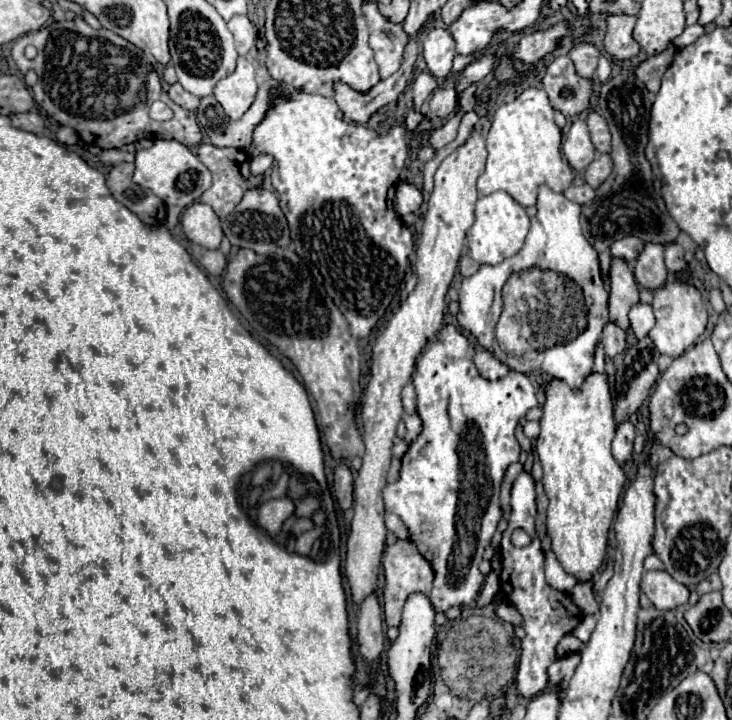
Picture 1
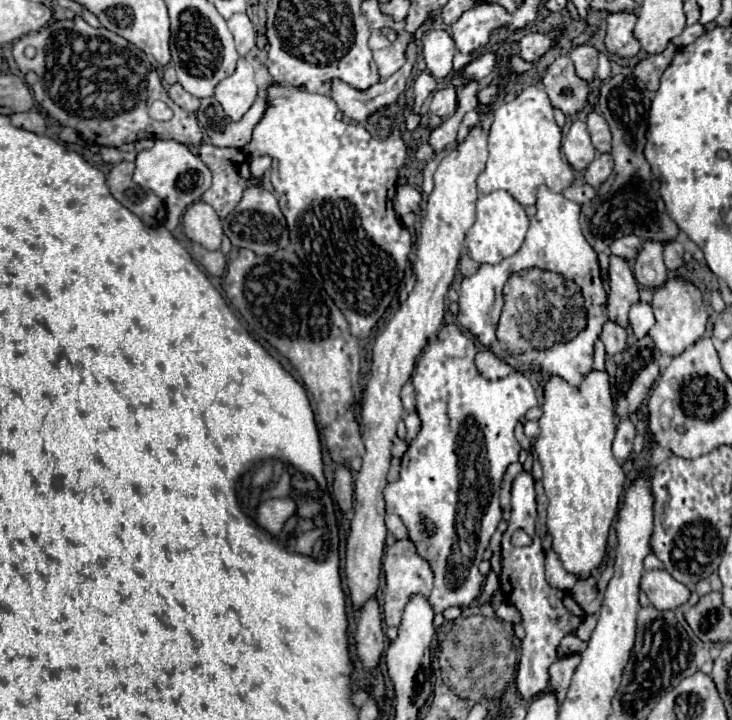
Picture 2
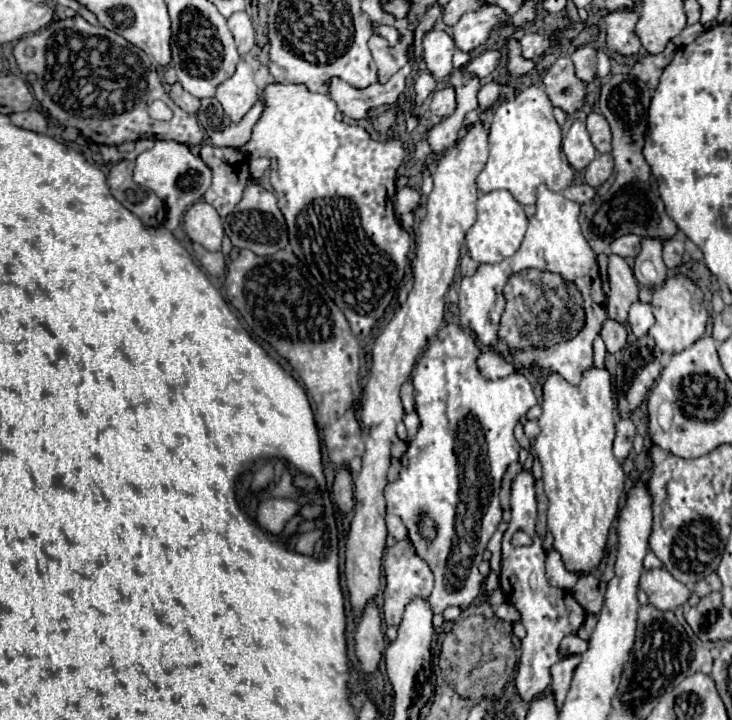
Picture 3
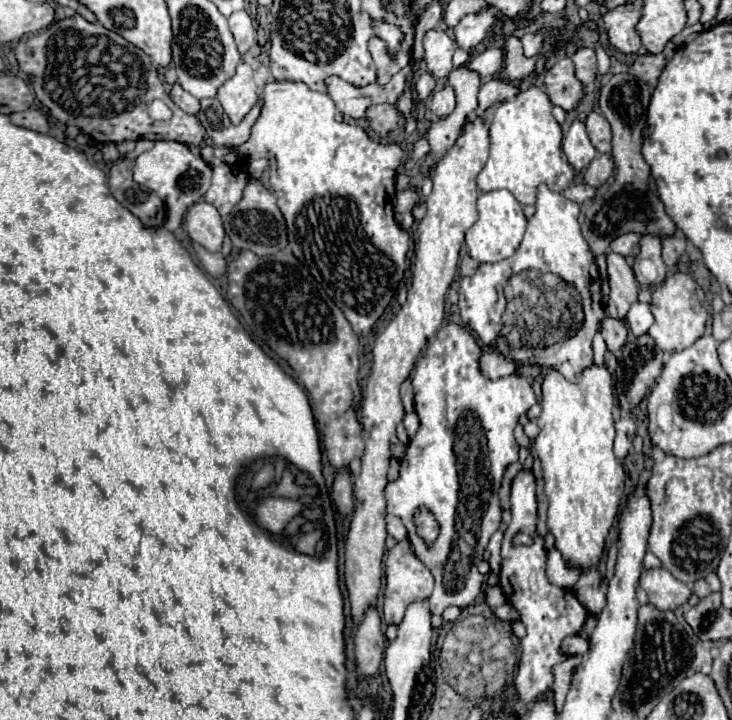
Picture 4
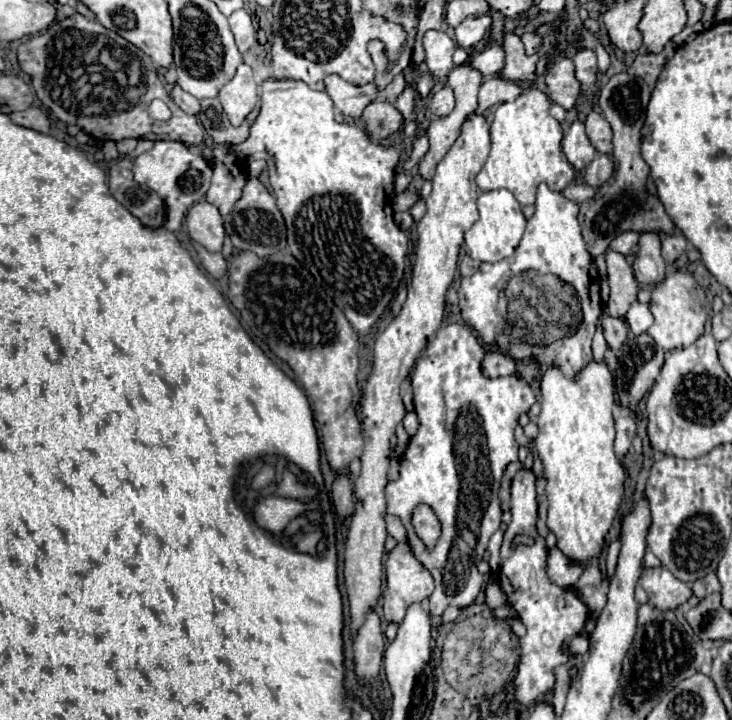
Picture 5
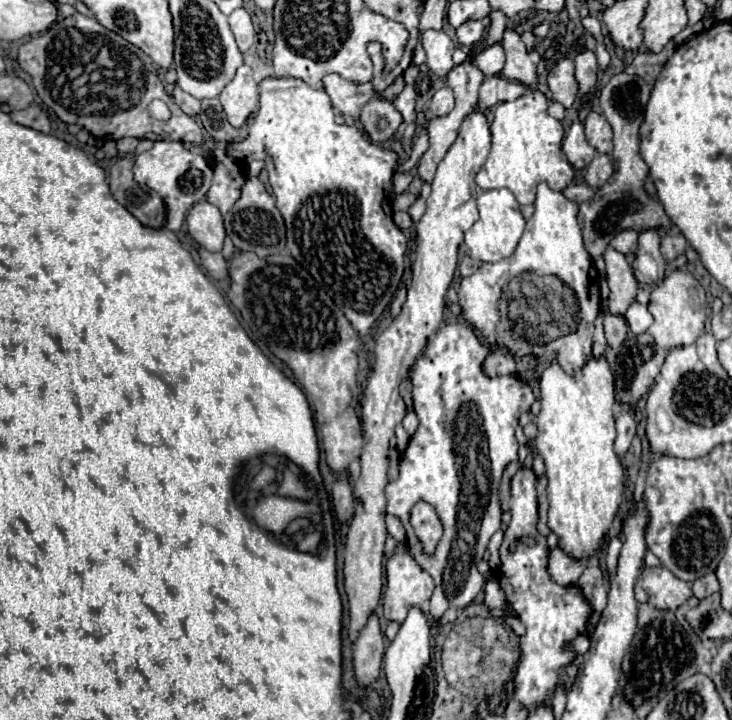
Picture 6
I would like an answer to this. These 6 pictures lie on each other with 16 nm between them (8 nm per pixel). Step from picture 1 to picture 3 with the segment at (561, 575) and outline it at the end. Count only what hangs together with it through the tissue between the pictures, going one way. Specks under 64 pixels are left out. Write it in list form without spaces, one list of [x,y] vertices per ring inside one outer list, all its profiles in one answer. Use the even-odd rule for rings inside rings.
[[[548,550],[548,558],[546,558],[546,576],[550,580],[552,586],[564,588],[564,590],[572,590],[574,584],[578,582],[580,574],[574,570],[568,570],[564,566],[562,556],[556,550]]]

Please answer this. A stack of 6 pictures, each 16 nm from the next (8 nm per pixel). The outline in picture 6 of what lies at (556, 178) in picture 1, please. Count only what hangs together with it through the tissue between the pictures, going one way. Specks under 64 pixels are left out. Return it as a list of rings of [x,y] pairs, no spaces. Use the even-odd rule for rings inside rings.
[[[528,92],[512,102],[502,102],[490,124],[492,150],[476,174],[476,184],[482,190],[508,188],[520,204],[534,204],[536,186],[546,182],[552,190],[562,192],[574,178],[574,170],[562,154],[564,128],[560,120],[548,114],[548,100],[542,92]]]

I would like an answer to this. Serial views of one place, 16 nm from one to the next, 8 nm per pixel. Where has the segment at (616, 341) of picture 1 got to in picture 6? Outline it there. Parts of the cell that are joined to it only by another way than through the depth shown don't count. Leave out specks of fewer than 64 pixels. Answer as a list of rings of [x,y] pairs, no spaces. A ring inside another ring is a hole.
[[[606,314],[604,316],[604,330],[606,330],[606,340],[612,348],[618,348],[624,338],[626,338],[626,320],[624,316],[614,316],[614,314]]]

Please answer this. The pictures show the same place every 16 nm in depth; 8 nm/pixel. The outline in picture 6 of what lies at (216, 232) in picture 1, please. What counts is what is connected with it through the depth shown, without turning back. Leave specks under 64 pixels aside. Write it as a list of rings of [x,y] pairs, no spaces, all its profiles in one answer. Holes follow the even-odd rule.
[[[208,200],[194,204],[188,212],[186,226],[190,236],[200,246],[204,246],[210,252],[222,252],[226,230],[224,230],[222,214],[214,204],[208,204]]]

